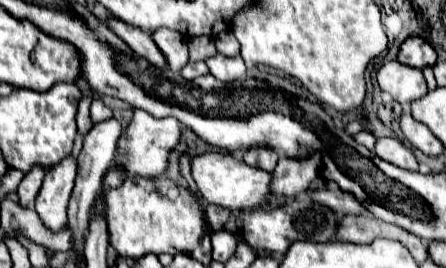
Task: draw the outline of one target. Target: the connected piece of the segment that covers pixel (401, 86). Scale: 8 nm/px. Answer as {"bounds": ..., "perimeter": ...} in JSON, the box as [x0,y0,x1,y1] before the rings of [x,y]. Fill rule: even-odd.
{"bounds":[377,59,427,107],"perimeter":[[[397,59],[383,63],[377,73],[377,79],[381,89],[389,93],[395,101],[399,101],[403,107],[427,93],[427,81],[423,77],[423,71],[411,69]]]}

